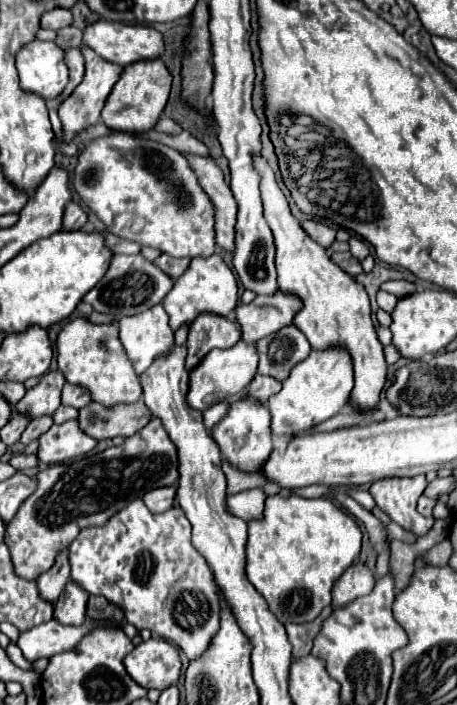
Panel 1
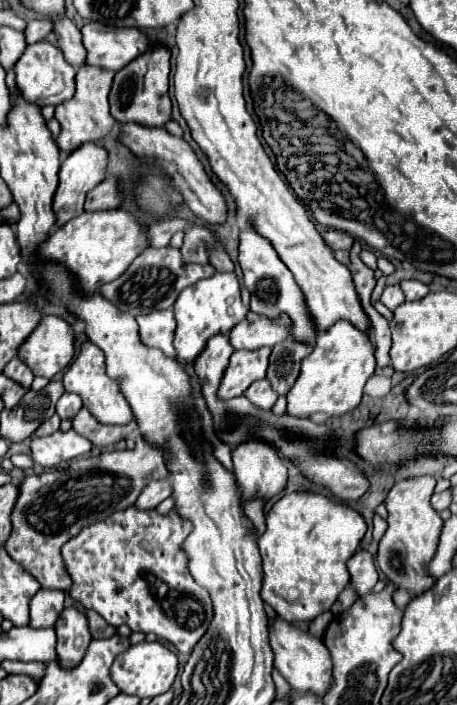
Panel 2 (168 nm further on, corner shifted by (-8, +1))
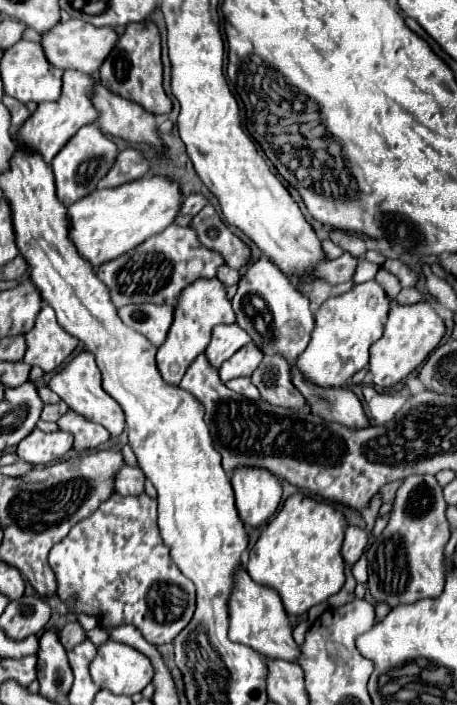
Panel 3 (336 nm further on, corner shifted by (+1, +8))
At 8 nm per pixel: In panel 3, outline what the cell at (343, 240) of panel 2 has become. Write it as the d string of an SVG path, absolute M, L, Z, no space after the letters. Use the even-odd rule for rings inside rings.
M331 231L329 237L335 245L339 245L343 251L351 253L351 257L355 257L355 259L361 259L367 253L365 241L359 235L349 235L349 233L343 233L343 231Z

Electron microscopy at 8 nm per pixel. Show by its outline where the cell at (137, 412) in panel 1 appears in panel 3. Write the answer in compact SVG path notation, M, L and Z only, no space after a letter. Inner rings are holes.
M67 411L59 421L57 421L61 431L67 431L73 435L73 449L75 451L87 451L93 449L109 439L109 431L97 423L91 423L87 419L81 419L77 413Z

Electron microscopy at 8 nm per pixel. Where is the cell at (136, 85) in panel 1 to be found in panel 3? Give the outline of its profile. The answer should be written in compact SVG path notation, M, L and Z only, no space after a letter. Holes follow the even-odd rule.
M141 21L137 25L127 25L123 35L119 35L117 45L111 49L109 57L101 65L101 81L113 93L127 97L143 105L153 115L167 115L173 109L171 99L163 91L163 63L161 63L161 37L153 21Z

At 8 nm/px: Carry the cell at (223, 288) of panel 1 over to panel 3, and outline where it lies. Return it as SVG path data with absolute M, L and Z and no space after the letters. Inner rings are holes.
M197 279L187 289L183 289L167 341L159 347L155 357L161 377L169 385L179 385L189 365L197 359L197 355L201 355L207 349L211 329L215 325L231 325L233 321L235 321L235 313L231 309L231 301L227 299L225 285L219 279Z

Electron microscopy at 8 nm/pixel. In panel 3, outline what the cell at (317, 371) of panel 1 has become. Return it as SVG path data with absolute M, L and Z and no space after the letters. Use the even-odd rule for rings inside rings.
M367 281L355 285L351 291L339 297L329 297L315 311L315 329L311 333L311 343L297 359L301 373L317 385L343 387L349 377L367 367L369 347L381 337L389 309L391 301L377 281Z

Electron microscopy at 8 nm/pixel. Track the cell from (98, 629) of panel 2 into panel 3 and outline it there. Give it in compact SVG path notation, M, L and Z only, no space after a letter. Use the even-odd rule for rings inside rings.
M71 621L71 623L67 623L67 625L59 631L59 641L61 641L61 645L65 647L65 651L69 651L69 649L73 649L75 645L79 645L81 641L85 641L85 631L83 631L83 627L81 627L77 621Z

